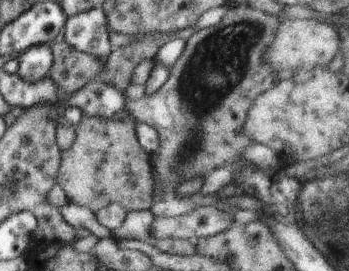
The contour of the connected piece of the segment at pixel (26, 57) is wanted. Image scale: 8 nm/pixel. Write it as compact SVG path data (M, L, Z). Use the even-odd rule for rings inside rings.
M39 44L26 49L18 55L19 68L17 74L27 83L37 83L50 75L53 65L53 54L49 44Z

